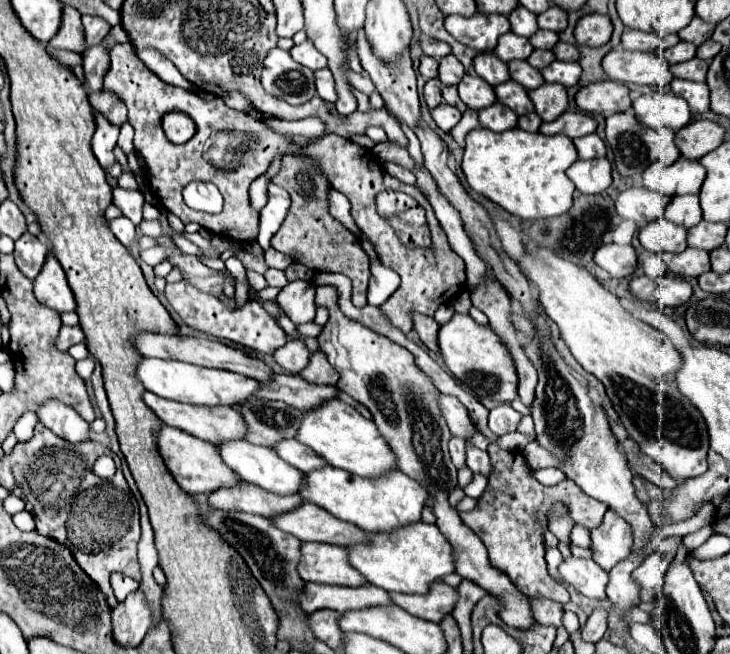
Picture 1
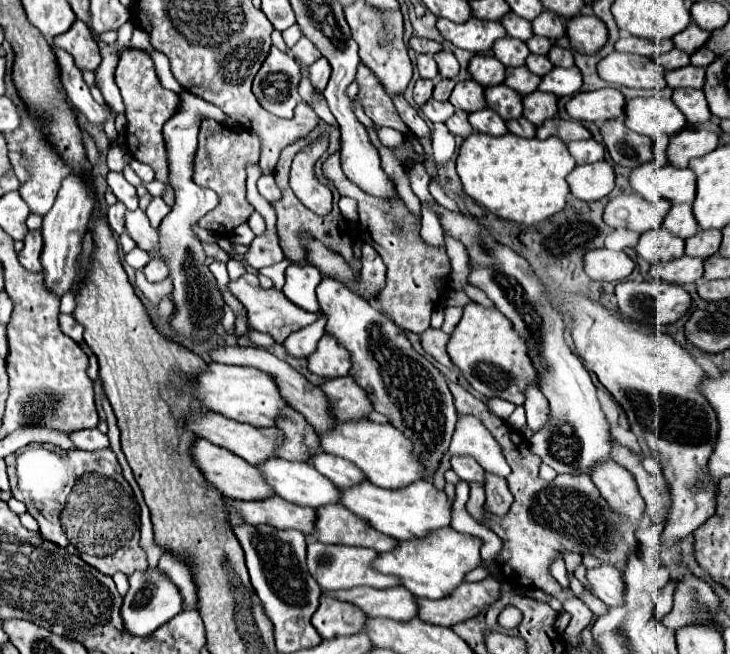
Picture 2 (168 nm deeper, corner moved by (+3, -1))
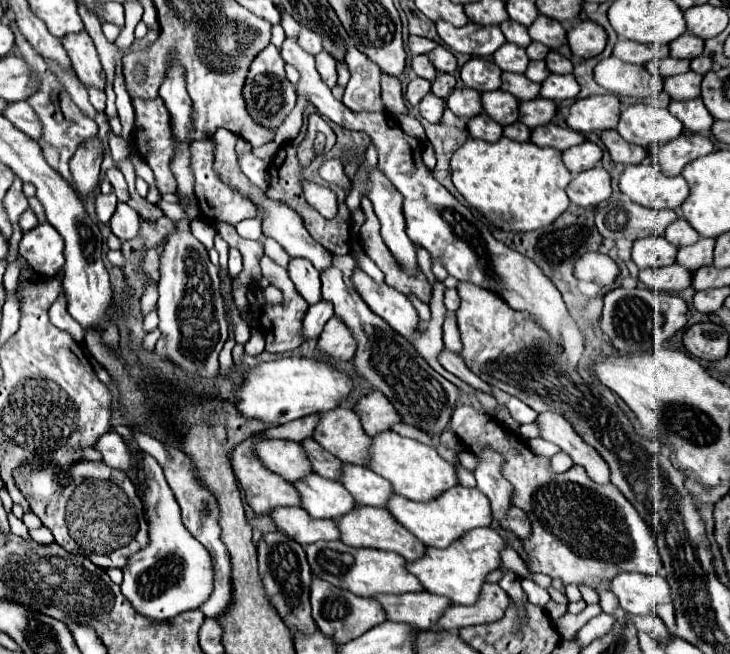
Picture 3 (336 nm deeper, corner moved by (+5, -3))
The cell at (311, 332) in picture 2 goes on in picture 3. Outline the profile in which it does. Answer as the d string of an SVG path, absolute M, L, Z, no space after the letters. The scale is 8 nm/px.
M318 301L310 305L306 319L304 319L304 337L316 339L332 315L334 315L334 305L330 301Z

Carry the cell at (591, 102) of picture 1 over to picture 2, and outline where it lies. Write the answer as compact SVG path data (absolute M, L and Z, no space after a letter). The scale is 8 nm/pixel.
M604 87L598 91L580 91L568 103L566 111L578 121L606 121L616 119L624 113L624 95L614 87Z

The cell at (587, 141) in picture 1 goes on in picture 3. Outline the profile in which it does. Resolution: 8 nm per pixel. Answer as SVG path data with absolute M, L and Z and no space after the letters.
M584 141L582 145L570 147L566 153L562 153L562 159L564 159L568 171L572 171L572 175L578 175L580 171L592 169L600 163L602 149L590 141Z

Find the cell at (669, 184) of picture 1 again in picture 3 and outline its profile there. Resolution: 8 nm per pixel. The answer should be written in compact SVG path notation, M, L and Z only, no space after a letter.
M652 163L628 165L620 175L620 191L634 203L650 209L678 209L688 197L682 175L666 177Z

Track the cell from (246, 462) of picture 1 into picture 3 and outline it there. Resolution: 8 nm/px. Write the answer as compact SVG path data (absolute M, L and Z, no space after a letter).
M312 473L304 481L294 483L302 497L302 509L306 509L312 517L322 519L340 519L342 515L350 513L358 507L350 491L340 481L322 479L320 475Z

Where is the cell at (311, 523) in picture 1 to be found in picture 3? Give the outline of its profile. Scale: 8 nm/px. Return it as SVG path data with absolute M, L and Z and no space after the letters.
M356 507L342 519L338 519L338 529L342 533L340 541L352 547L372 547L372 549L382 549L382 551L396 551L408 561L416 561L426 555L426 545L414 539L406 527L398 525L398 521L390 515L390 511L384 511L380 507Z

